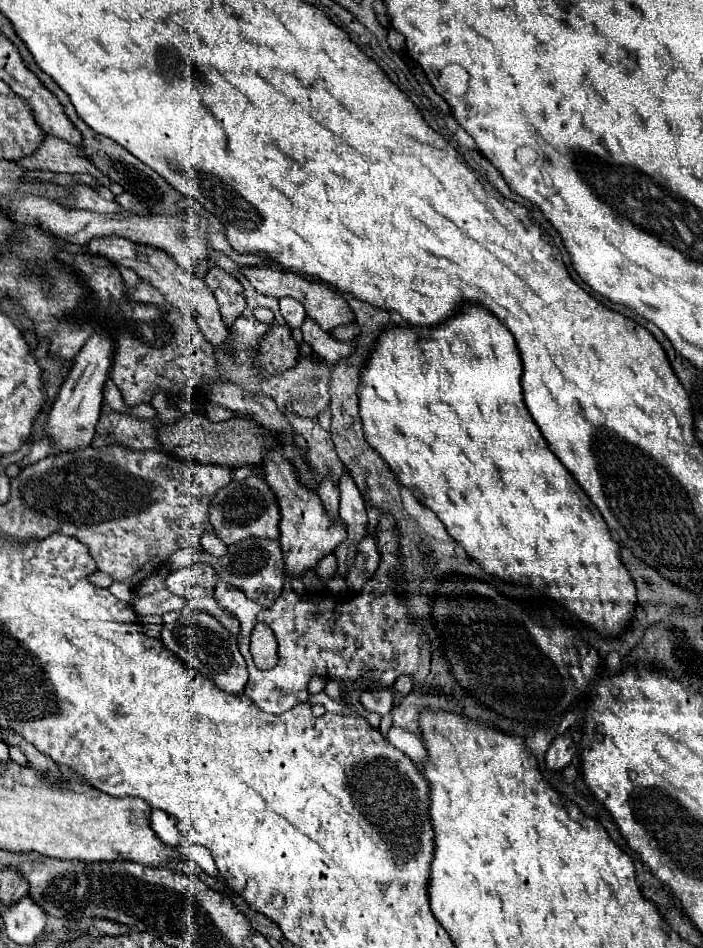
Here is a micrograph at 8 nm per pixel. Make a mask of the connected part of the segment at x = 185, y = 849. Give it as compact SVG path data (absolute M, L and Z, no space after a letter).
M192 844L188 846L180 846L178 851L183 857L194 860L208 875L218 878L218 880L220 880L223 884L226 883L224 878L222 878L218 873L219 871L216 867L215 861L211 852L207 848Z

